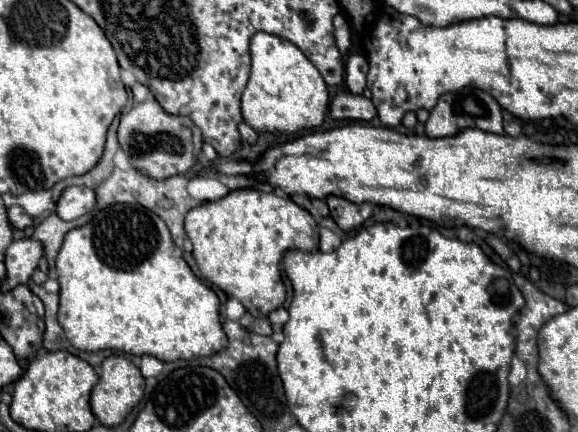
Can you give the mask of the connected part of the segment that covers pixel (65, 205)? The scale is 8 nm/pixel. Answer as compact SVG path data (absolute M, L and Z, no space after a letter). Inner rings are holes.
M71 186L63 190L59 202L57 202L57 214L63 220L75 220L93 210L97 204L97 196L93 188L87 186Z

